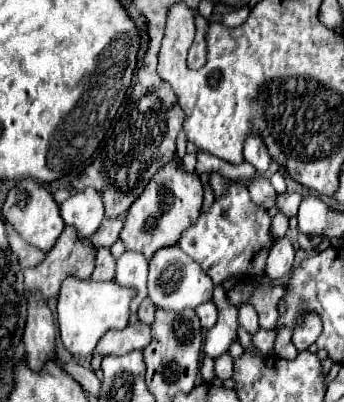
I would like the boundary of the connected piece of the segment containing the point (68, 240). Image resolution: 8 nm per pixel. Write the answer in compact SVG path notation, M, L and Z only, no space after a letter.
M65 227L65 231L59 235L55 247L47 253L45 261L35 265L35 267L29 267L25 271L25 285L29 287L29 291L37 291L41 293L41 297L47 301L51 297L57 297L59 295L59 287L61 287L61 281L69 275L75 275L75 277L81 277L81 279L89 279L93 269L95 269L95 253L97 249L89 245L89 241L81 241L77 239L75 235L75 229L71 227Z

